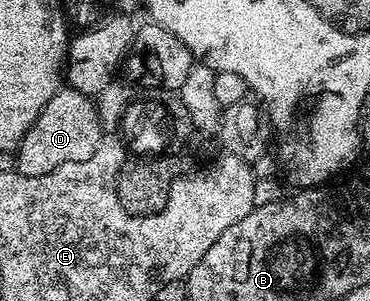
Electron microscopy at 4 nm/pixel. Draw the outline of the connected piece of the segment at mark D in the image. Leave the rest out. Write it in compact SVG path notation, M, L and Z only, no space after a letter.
M69 86L59 87L48 106L36 118L36 122L24 134L16 149L16 171L25 176L39 176L56 170L68 162L84 162L92 158L103 138L98 121L98 105L93 99L80 94Z

